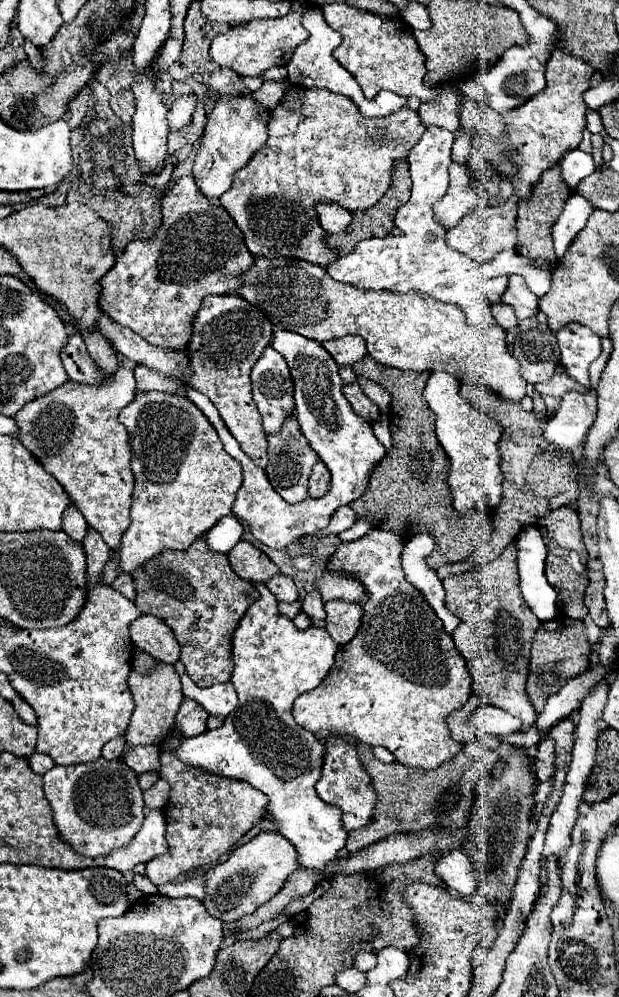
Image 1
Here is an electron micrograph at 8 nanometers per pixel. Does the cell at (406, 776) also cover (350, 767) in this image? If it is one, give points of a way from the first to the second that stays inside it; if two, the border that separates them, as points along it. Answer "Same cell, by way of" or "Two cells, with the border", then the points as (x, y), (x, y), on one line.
Two cells, with the border (348, 832), (370, 823), (377, 801), (376, 791), (374, 791), (370, 776), (366, 773), (363, 763), (358, 757), (356, 746)

